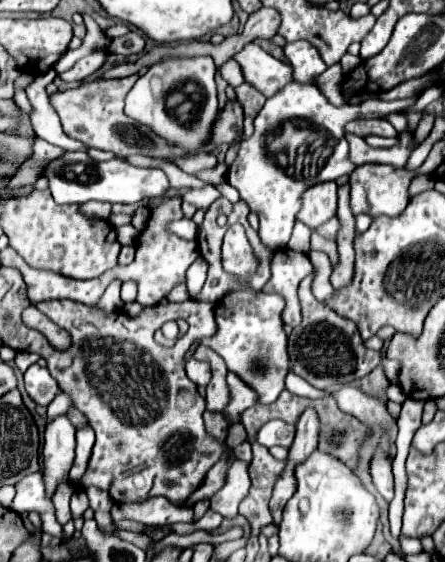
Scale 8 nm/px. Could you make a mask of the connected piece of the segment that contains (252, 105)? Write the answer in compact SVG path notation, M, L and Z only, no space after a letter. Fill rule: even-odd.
M251 83L239 85L239 87L235 89L235 93L237 93L239 103L241 103L243 109L245 109L245 131L243 131L243 137L241 137L241 139L245 139L247 135L251 135L251 131L253 131L253 119L255 119L255 115L261 111L263 103L267 101L267 97L265 97L261 91L257 91Z

